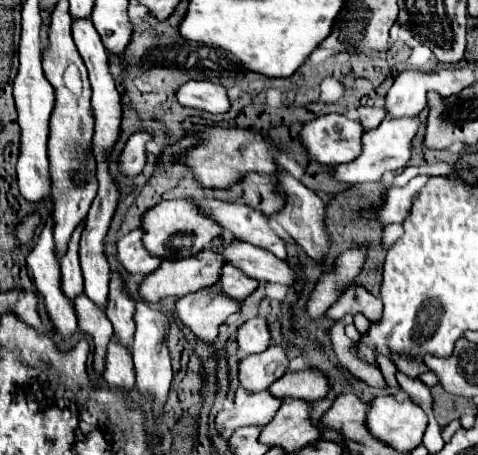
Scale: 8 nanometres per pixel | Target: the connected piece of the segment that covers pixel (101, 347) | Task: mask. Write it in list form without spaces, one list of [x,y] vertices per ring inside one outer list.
[[[80,295],[76,299],[76,317],[78,317],[78,329],[88,335],[94,343],[94,373],[96,377],[104,375],[104,353],[108,351],[108,341],[112,339],[112,325],[106,319],[106,313],[92,305],[86,295]]]

